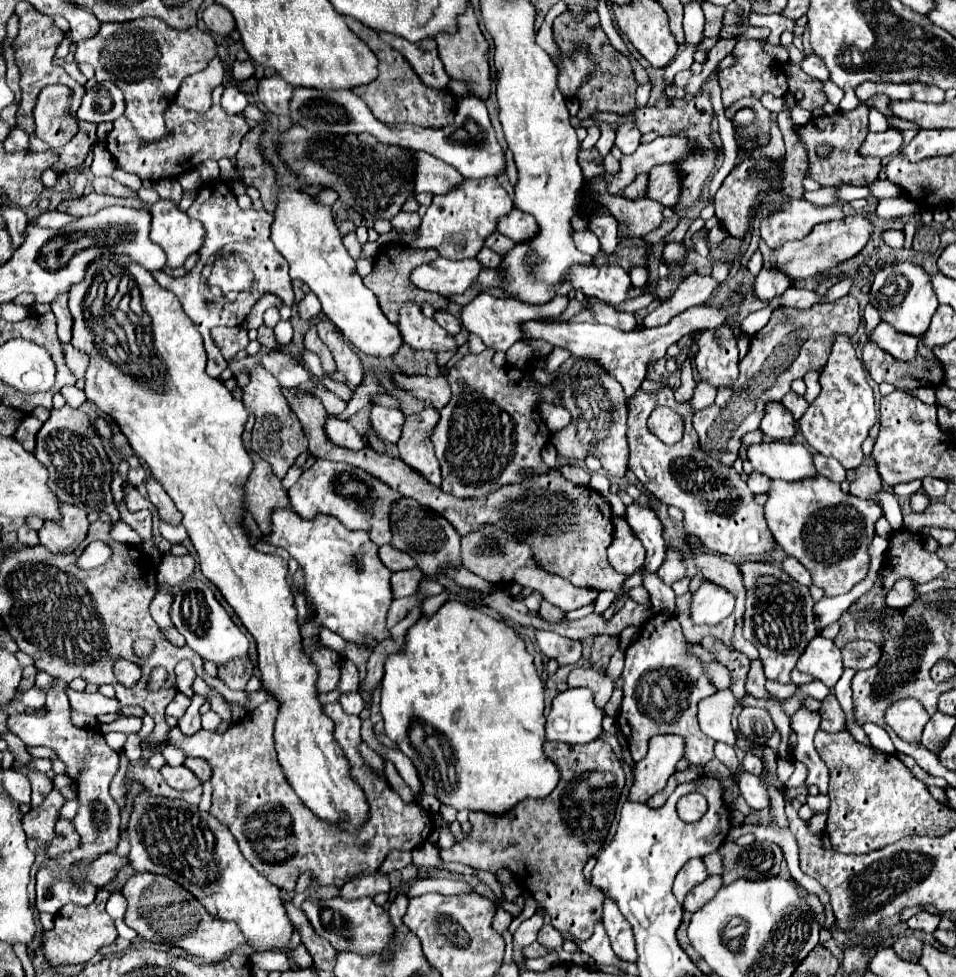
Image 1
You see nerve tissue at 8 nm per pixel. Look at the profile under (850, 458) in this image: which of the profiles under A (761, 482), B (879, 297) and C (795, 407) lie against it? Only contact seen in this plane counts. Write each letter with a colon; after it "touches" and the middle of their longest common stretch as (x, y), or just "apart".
A: apart
B: apart
C: touches (804, 411)

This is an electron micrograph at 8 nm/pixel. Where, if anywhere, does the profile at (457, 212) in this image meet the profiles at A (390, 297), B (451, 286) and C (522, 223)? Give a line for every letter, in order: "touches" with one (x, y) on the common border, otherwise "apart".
A: touches (425, 248)
B: touches (457, 259)
C: touches (500, 217)

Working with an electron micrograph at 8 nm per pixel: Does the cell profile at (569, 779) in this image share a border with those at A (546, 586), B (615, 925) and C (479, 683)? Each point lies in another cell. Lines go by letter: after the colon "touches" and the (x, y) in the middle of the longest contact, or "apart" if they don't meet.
A: apart
B: touches (601, 907)
C: touches (528, 797)

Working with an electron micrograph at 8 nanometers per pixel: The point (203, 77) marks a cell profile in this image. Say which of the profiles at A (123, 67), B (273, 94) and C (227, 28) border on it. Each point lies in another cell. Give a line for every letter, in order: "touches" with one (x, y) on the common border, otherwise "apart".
A: touches (193, 74)
B: apart
C: apart

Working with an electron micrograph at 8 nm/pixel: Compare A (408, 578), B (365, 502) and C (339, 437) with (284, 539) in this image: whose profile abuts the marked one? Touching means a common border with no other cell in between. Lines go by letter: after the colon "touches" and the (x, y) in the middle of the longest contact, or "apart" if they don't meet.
A: touches (390, 586)
B: touches (338, 520)
C: apart

